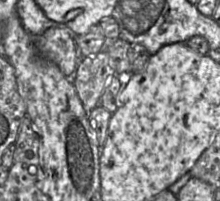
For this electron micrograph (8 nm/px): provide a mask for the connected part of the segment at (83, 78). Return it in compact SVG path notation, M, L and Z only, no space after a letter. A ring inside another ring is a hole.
M106 50L82 57L77 66L74 86L87 113L100 104L102 93L115 74Z

